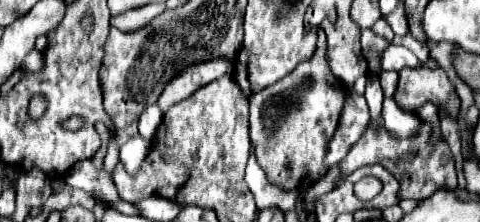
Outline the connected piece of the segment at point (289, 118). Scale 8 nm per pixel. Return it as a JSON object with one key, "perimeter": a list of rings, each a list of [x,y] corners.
{"perimeter":[[[319,33],[319,49],[309,59],[303,61],[293,73],[289,73],[285,79],[277,81],[275,85],[253,93],[249,97],[251,103],[251,139],[255,143],[257,161],[267,173],[267,179],[281,187],[281,189],[297,189],[301,185],[301,179],[309,165],[309,175],[315,181],[321,173],[321,155],[325,155],[325,145],[329,143],[329,137],[333,137],[333,131],[337,127],[337,117],[341,115],[343,103],[345,103],[345,89],[339,79],[335,79],[329,71],[329,65],[325,61],[325,33]]]}

